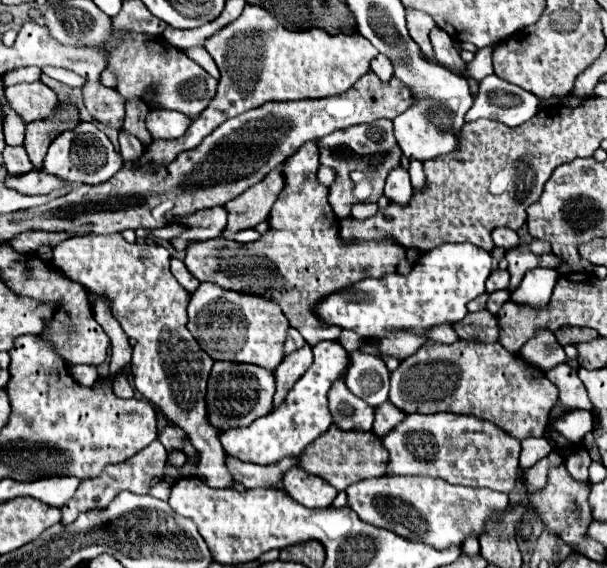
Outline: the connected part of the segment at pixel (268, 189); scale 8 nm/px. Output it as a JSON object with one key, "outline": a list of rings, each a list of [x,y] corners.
{"outline":[[[280,164],[262,182],[248,188],[234,200],[226,202],[224,208],[228,210],[228,224],[226,224],[224,236],[230,238],[238,230],[254,228],[258,222],[268,220],[270,210],[278,200],[284,184],[286,184],[284,164]]]}

